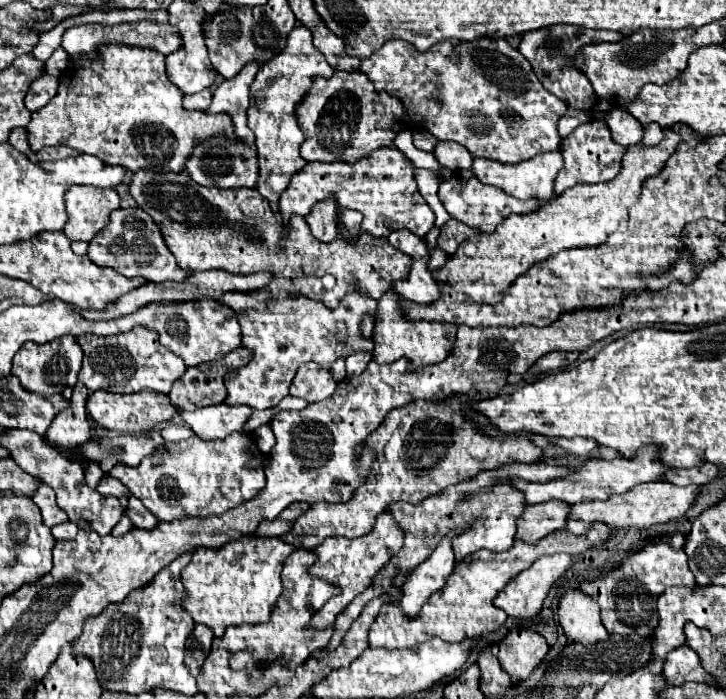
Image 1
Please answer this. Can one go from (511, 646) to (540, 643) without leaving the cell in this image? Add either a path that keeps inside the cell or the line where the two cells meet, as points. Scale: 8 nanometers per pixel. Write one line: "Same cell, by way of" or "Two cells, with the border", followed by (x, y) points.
Same cell, by way of (525, 648)

